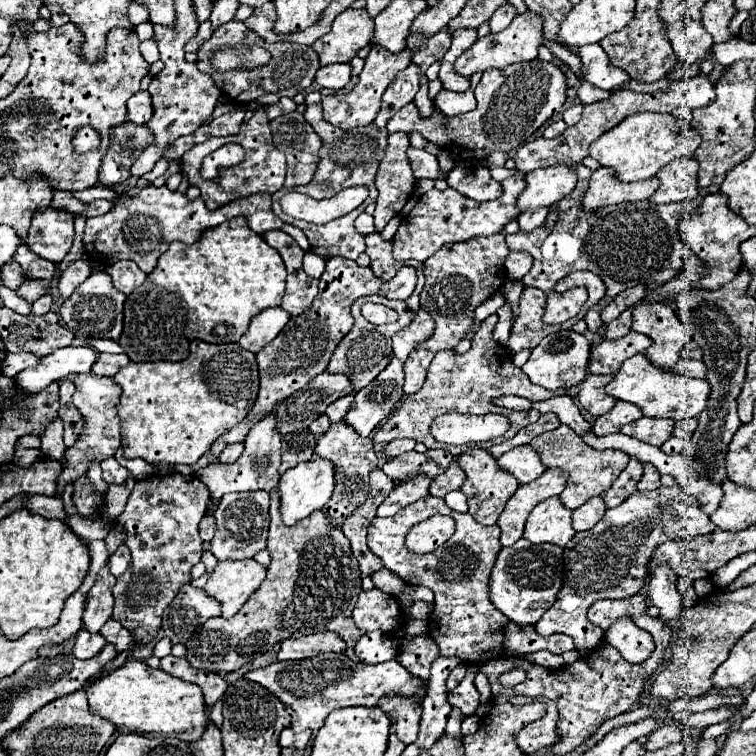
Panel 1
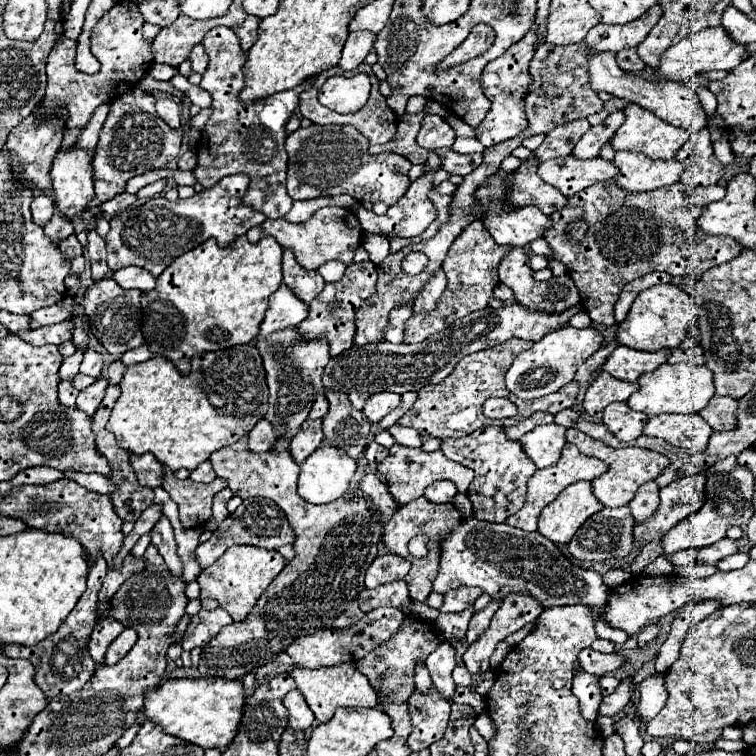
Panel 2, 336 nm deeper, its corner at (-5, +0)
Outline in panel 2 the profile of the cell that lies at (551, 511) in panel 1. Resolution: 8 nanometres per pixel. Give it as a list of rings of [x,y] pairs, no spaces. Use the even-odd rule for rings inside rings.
[[[589,481],[569,485],[539,515],[539,533],[553,543],[569,543],[575,531],[603,505],[595,499]]]

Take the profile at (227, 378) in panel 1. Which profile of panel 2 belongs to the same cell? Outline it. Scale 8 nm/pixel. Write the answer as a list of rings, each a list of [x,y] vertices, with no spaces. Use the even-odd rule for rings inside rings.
[[[255,341],[195,355],[189,375],[181,375],[165,357],[129,365],[119,387],[121,395],[111,411],[109,431],[125,451],[153,453],[171,471],[193,471],[213,451],[247,435],[267,411],[265,369]]]

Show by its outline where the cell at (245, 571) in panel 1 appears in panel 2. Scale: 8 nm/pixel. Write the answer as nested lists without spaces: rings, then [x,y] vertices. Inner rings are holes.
[[[233,545],[197,577],[201,585],[201,603],[205,609],[223,607],[233,617],[233,621],[243,621],[283,567],[285,561],[277,551],[257,549],[251,545]]]

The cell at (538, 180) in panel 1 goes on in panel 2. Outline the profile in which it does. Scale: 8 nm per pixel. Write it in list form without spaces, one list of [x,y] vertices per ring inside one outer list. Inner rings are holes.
[[[569,155],[563,159],[549,159],[541,163],[537,173],[545,183],[559,189],[565,197],[571,197],[597,181],[613,179],[617,175],[617,167],[601,157],[579,161]]]

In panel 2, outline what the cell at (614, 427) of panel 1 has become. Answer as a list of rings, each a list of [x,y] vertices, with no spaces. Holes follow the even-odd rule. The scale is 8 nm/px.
[[[613,403],[607,405],[603,411],[603,423],[619,441],[631,441],[637,439],[643,431],[647,415],[631,409],[627,403]]]

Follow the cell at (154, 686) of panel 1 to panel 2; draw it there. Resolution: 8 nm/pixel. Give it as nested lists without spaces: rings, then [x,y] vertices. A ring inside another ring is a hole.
[[[221,677],[203,679],[165,679],[163,685],[145,691],[143,717],[161,725],[165,733],[181,737],[203,749],[225,749],[239,727],[243,707],[243,681],[229,681]]]

